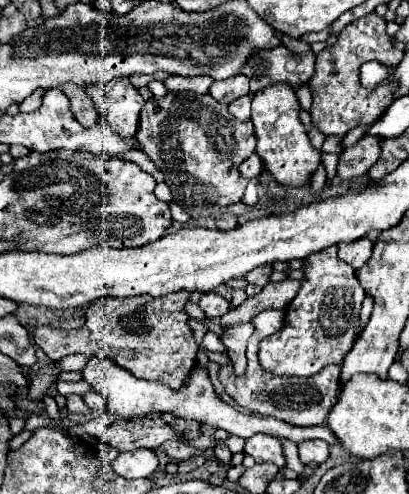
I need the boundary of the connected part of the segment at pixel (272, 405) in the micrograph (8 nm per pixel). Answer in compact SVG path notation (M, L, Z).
M264 310L264 312L258 312L250 322L254 326L254 334L248 340L248 352L246 352L248 366L246 366L246 374L244 376L236 376L234 368L230 368L228 364L220 366L220 372L218 372L218 380L224 384L226 394L232 396L242 408L246 408L250 412L274 416L274 418L280 418L280 420L284 420L288 424L294 424L294 426L318 426L318 424L324 424L330 408L338 400L338 392L340 392L340 366L338 364L326 366L324 370L320 370L318 374L308 376L308 378L268 374L260 366L260 362L258 362L258 344L260 344L262 338L266 338L274 330L280 330L280 326L284 324L284 310Z

